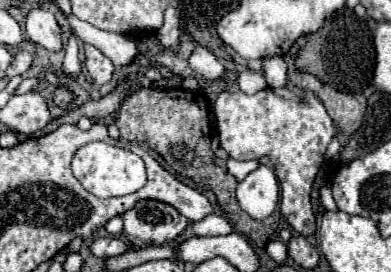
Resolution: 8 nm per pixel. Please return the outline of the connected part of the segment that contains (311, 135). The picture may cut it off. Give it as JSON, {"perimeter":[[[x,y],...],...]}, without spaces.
{"perimeter":[[[260,90],[252,96],[244,92],[222,92],[214,104],[220,146],[234,160],[252,160],[268,156],[274,172],[280,178],[280,210],[284,220],[302,236],[316,230],[310,192],[316,172],[324,164],[324,152],[330,140],[338,134],[324,104],[312,94],[304,92],[302,100],[286,100],[270,90]]]}

